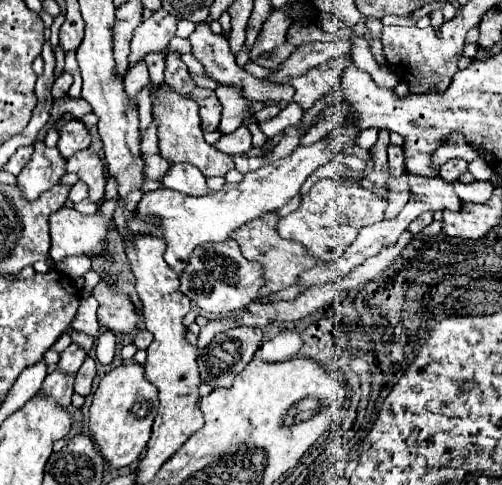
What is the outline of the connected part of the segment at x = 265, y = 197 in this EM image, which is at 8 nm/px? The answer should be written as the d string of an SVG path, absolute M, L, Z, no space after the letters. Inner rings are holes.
M351 116L345 118L345 124L337 126L327 138L317 140L309 146L297 146L289 156L275 160L273 164L261 166L255 172L247 172L241 184L225 184L219 192L209 192L205 196L183 196L181 192L173 190L157 190L143 196L139 202L137 216L129 222L129 230L133 234L153 234L161 236L167 242L165 250L165 262L179 274L185 270L189 262L189 254L199 244L207 244L213 240L227 240L233 230L243 226L245 222L259 218L267 212L275 212L277 208L285 206L303 186L303 182L323 164L329 164L333 160L343 162L351 170L365 170L365 162L357 156L343 156L343 146L351 144L355 146L357 134L361 128L355 128L355 120Z

